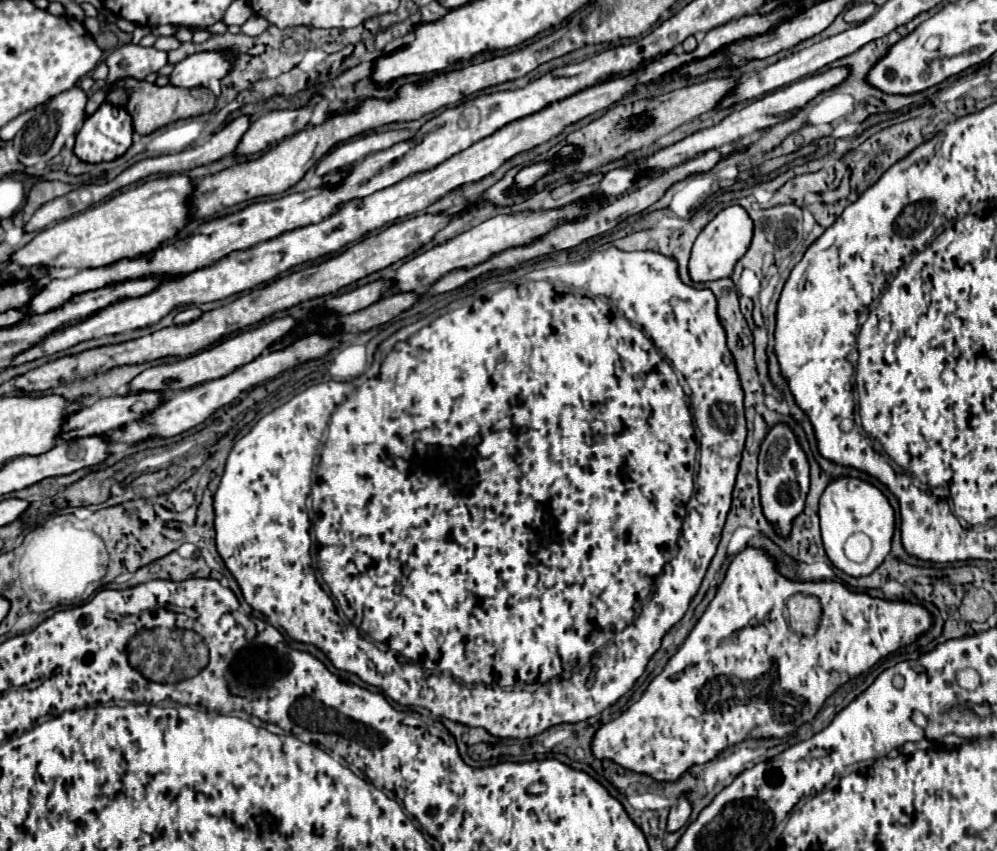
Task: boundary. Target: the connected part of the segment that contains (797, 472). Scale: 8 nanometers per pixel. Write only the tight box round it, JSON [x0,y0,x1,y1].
[758,422,810,534]

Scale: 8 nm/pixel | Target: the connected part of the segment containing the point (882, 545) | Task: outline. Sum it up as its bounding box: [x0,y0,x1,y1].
[820,476,896,576]

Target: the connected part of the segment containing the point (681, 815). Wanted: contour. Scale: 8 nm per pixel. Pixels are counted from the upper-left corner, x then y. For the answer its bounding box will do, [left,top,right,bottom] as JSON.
[666,796,692,832]

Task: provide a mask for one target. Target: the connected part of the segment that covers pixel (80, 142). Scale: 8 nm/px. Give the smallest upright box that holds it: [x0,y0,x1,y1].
[74,102,134,162]

